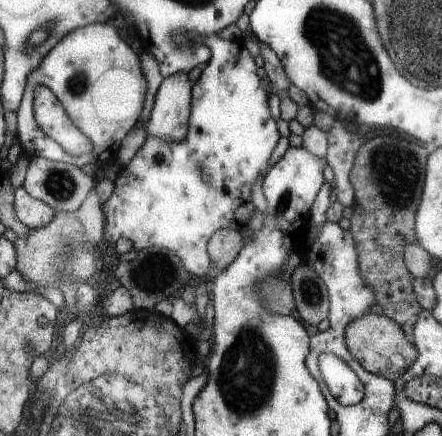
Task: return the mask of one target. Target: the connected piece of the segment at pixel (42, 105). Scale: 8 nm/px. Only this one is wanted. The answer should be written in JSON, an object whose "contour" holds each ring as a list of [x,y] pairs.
{"contour":[[[47,88],[33,91],[32,112],[37,125],[46,131],[52,141],[59,142],[72,156],[91,152],[91,143],[65,114],[58,98]]]}

